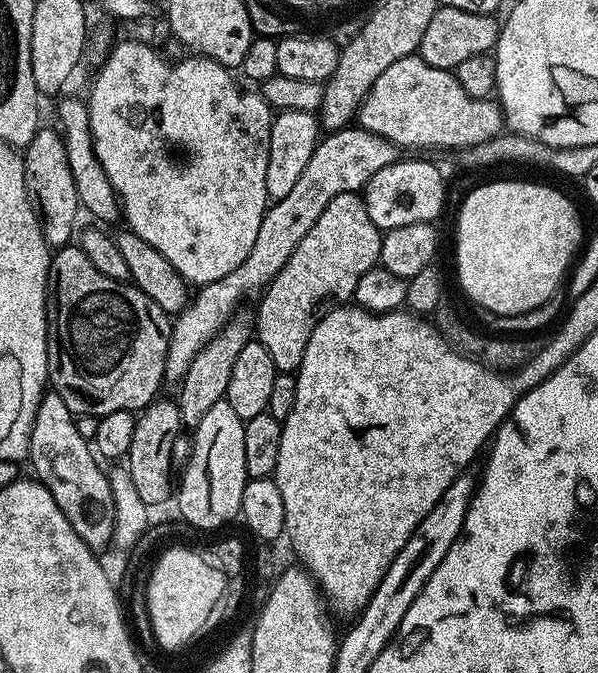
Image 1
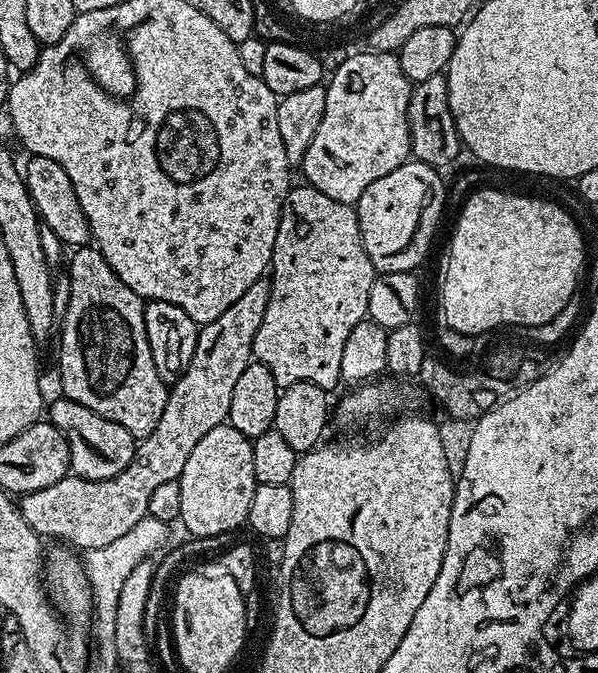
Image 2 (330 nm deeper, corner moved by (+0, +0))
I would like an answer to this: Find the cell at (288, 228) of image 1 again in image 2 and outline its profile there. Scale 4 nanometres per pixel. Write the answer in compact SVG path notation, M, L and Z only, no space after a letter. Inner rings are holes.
M262 278L254 282L254 286L250 286L250 290L246 290L226 314L218 314L214 322L199 329L190 366L171 385L166 410L162 410L158 426L154 426L145 440L137 443L134 458L122 474L105 480L83 480L78 475L69 474L52 486L19 497L22 518L30 522L41 538L53 536L56 539L53 541L67 542L76 550L87 550L107 546L137 522L142 522L142 518L148 515L147 507L154 490L179 481L194 446L198 446L198 442L202 442L218 423L216 407L227 405L234 394L234 382L238 382L242 370L246 370L253 359L254 334L258 334L258 326L262 326L266 302L270 302L270 283Z

